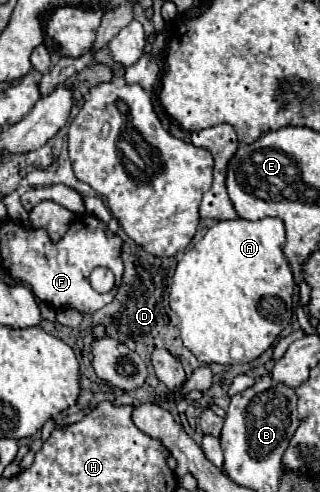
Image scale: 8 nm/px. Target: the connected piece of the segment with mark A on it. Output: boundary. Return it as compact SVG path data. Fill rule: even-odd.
M263 217L259 221L235 219L217 221L205 237L183 253L177 263L171 285L171 309L181 319L183 345L201 363L239 365L257 359L265 353L279 333L287 327L293 313L293 271L283 255L285 229L277 217Z

